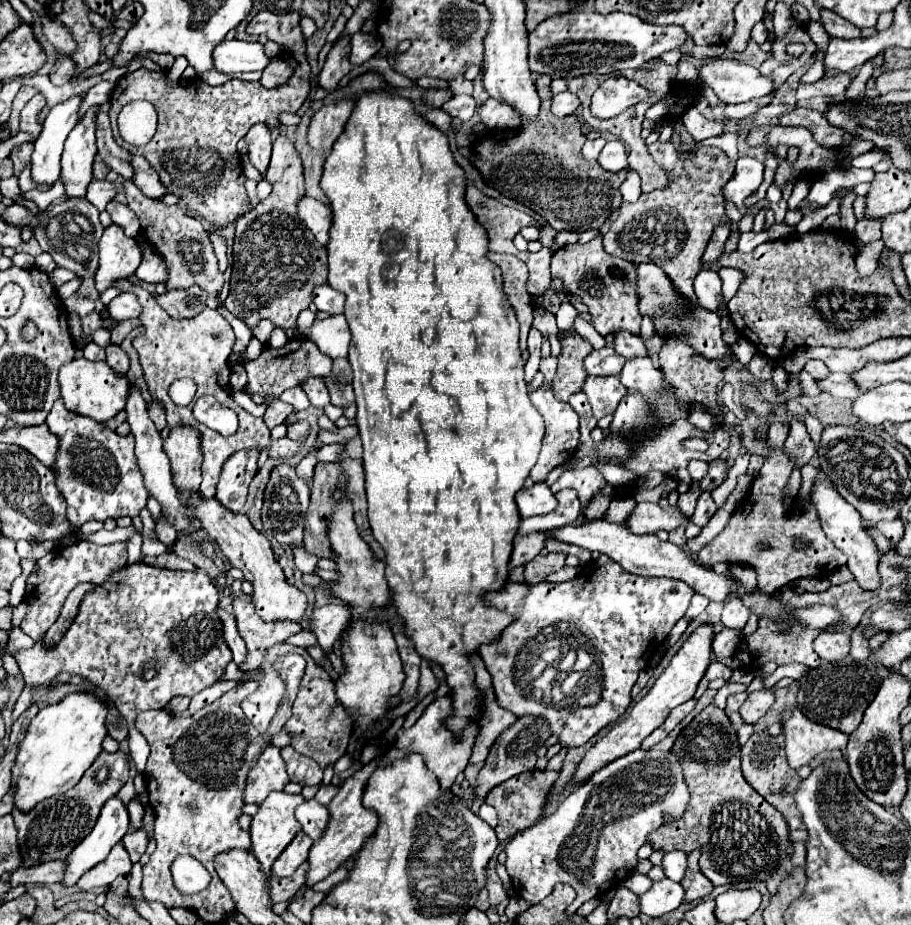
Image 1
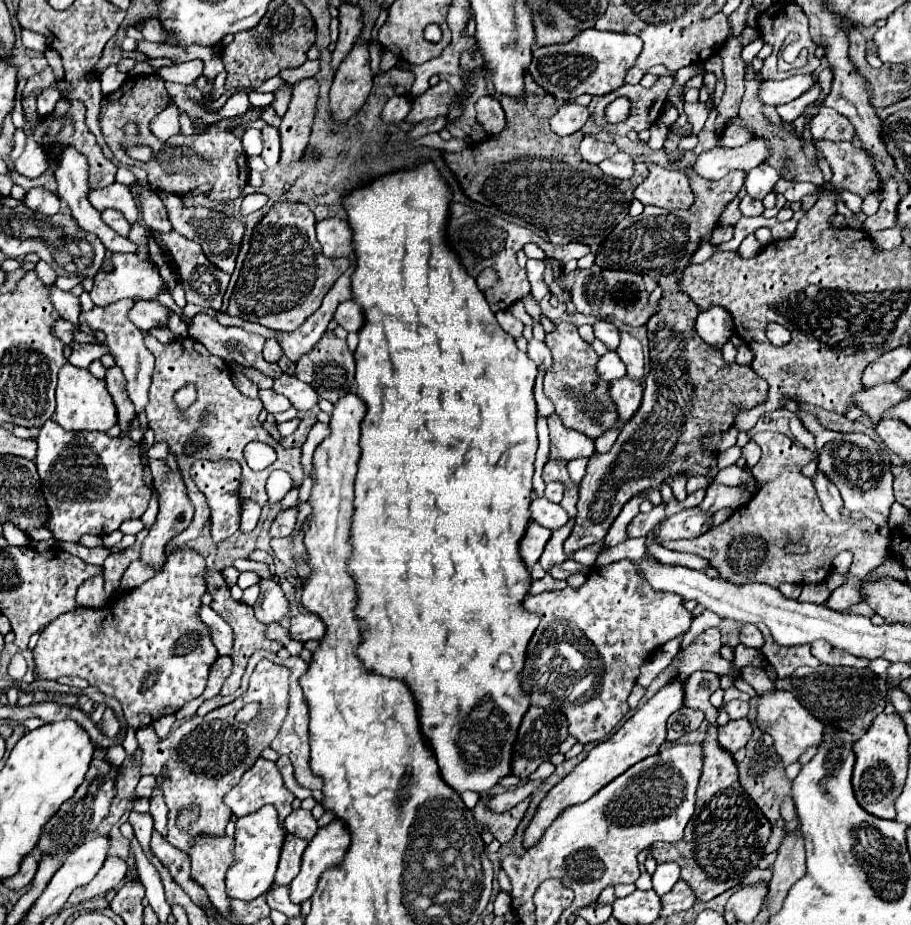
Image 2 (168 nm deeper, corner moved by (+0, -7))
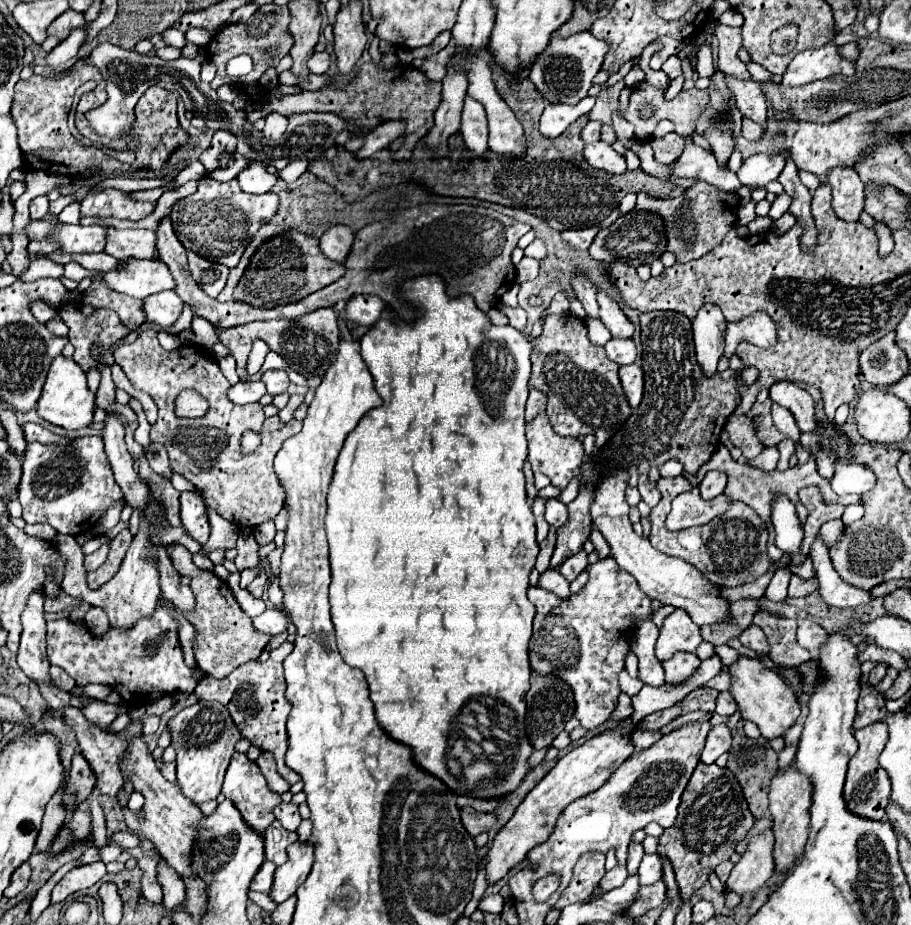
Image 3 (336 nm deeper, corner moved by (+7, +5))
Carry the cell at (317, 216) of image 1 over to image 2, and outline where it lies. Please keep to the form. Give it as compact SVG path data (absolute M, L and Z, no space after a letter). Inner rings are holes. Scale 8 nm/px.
M329 218L317 222L317 240L323 246L323 256L341 258L353 254L351 226L345 220Z

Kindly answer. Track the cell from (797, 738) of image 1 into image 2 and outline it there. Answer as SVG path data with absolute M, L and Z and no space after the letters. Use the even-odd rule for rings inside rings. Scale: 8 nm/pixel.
M775 690L759 696L755 724L757 728L773 736L773 748L781 756L785 766L797 762L797 758L805 752L807 746L819 746L819 742L823 740L823 724L815 716L811 716L811 712L807 712L791 692L785 690Z

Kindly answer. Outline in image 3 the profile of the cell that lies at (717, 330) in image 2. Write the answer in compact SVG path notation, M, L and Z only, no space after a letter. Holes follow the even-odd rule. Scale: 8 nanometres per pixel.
M704 304L692 320L696 358L706 376L716 372L716 364L724 352L726 318L716 304Z

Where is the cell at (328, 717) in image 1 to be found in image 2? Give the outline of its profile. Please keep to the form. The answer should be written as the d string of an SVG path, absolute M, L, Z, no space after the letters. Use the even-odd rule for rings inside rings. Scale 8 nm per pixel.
M265 650L255 652L255 654L249 658L249 664L247 664L247 670L245 670L245 676L243 676L243 682L241 682L239 690L237 690L235 694L231 694L231 696L221 696L221 694L217 694L215 698L205 700L205 702L199 706L197 714L199 714L199 716L205 716L207 712L215 710L215 708L219 708L219 706L225 706L225 704L233 702L235 698L239 698L239 696L247 690L249 676L251 676L253 668L255 668L255 666L257 666L257 662L259 662L259 660L263 660L263 658L267 658L267 660L275 662L275 664L283 664L283 666L287 666L287 668L291 670L291 680L289 680L289 708L287 708L287 716L285 716L285 720L283 720L283 726L281 726L279 734L275 736L275 740L273 740L269 746L271 746L277 754L285 754L285 756L289 756L289 760L291 760L291 764L293 764L295 778L297 778L297 782L299 782L303 788L309 788L309 790L321 790L323 780L321 780L319 776L315 776L315 774L311 774L311 772L309 772L309 730L307 730L307 724L309 724L309 710L307 710L307 704L305 704L303 692L301 692L301 688L299 688L299 676L307 670L307 662L303 662L299 656L289 656L287 660L281 660L279 656L275 656L275 654L271 654L271 652L265 652Z

